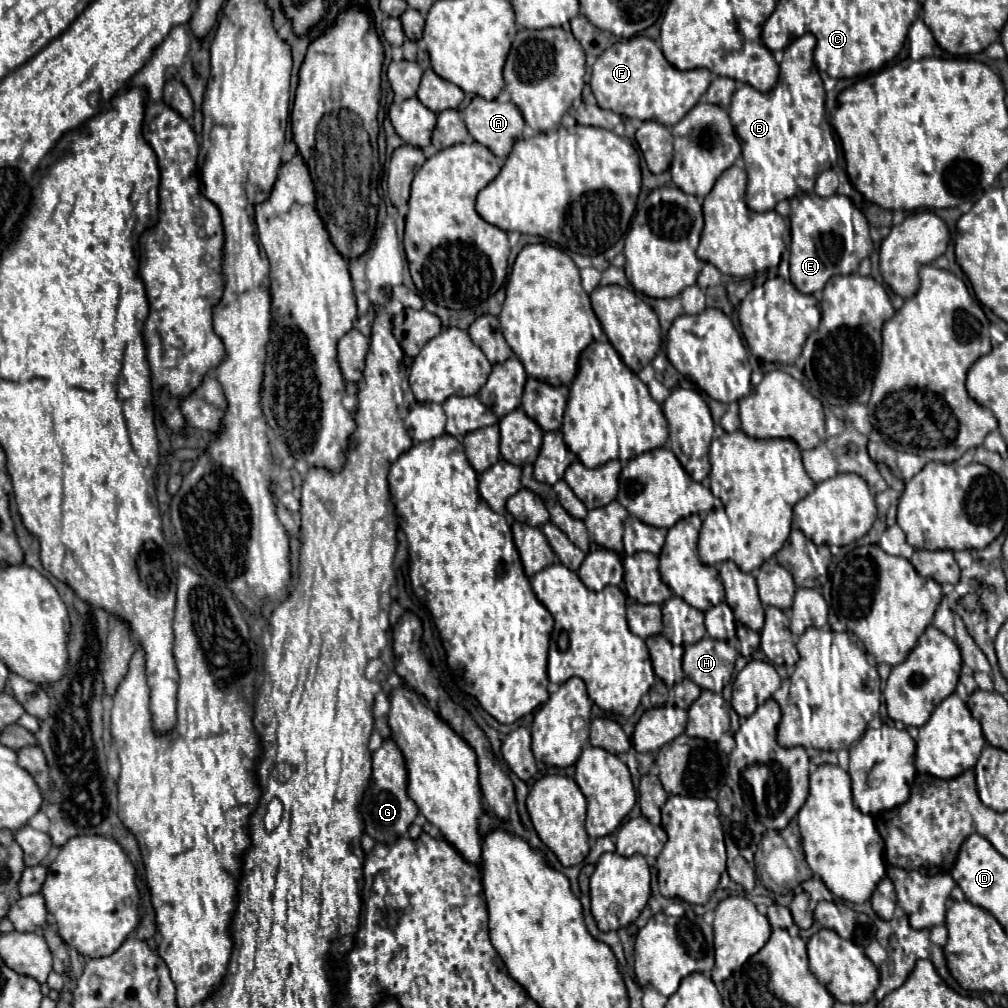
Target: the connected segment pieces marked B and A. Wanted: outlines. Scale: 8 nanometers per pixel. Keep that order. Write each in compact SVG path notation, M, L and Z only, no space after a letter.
M804 33L784 49L784 59L780 63L780 81L770 93L760 93L752 85L738 85L738 89L732 95L730 119L742 143L742 157L746 161L748 173L746 203L748 207L752 207L752 211L770 211L782 199L790 199L801 191L812 191L822 166L828 169L835 166L838 161L838 145L826 120L826 91L812 59L814 45L816 37Z
M474 97L466 107L464 123L474 141L486 145L496 157L506 157L524 129L524 117L514 103L486 101L482 97Z

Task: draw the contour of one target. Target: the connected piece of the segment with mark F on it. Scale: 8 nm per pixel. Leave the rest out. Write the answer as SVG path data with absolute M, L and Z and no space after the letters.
M638 35L614 43L596 59L590 87L602 109L610 109L630 119L676 125L698 103L710 81L712 73L708 69L680 71L666 61L652 39Z

